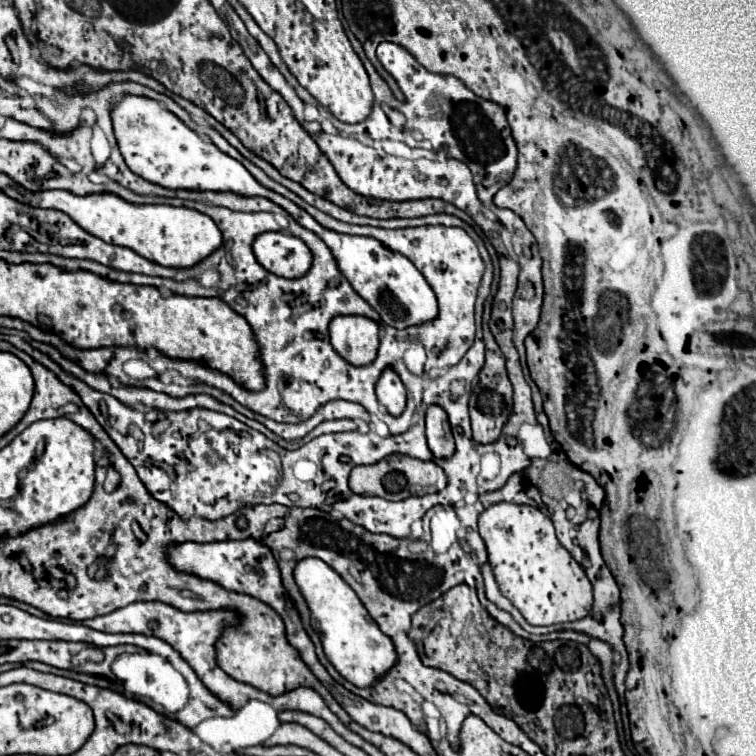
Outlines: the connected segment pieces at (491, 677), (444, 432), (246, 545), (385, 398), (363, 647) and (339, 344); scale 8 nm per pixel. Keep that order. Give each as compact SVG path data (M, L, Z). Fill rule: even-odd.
M466 584L450 588L414 612L408 636L416 642L424 666L444 670L472 684L494 712L512 718L532 742L546 740L550 732L558 740L562 736L570 740L578 732L594 732L598 720L614 720L612 704L600 676L600 664L584 644L558 644L550 672L540 676L540 670L528 662L534 644L500 626L480 604L476 590Z
M428 406L426 410L426 438L434 458L446 458L454 454L454 438L450 432L448 414L440 406Z
M248 538L248 540L224 540L224 542L210 542L210 544L198 544L198 542L184 542L184 544L168 544L166 548L166 558L168 558L168 564L178 570L178 572L186 572L186 574L194 574L198 578L204 578L204 580L210 580L210 582L216 582L220 584L222 588L226 590L234 590L234 592L242 592L242 594L250 594L262 602L266 602L276 614L280 614L280 618L284 620L284 626L286 626L286 638L288 642L298 650L300 658L304 656L304 662L310 666L310 670L316 672L318 678L324 678L324 668L318 666L318 662L312 658L312 650L314 650L314 644L310 642L308 634L304 632L302 628L302 622L300 622L300 614L298 610L294 608L294 602L288 598L284 586L282 586L282 578L280 578L280 570L278 570L278 564L272 556L272 552Z
M392 368L382 370L382 376L376 384L376 396L392 416L400 416L406 408L406 388Z
M308 556L296 564L294 580L310 608L314 630L320 636L326 658L348 682L358 688L372 686L376 678L394 666L396 650L392 640L380 632L356 592L340 578L338 572L334 572L324 560Z
M358 314L336 316L330 322L330 344L346 362L366 366L376 358L380 344L378 332L380 322L372 318Z

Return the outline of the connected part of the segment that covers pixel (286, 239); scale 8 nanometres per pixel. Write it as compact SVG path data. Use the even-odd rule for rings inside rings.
M284 232L258 234L252 242L252 252L260 266L284 278L300 278L312 266L308 246L300 238Z

